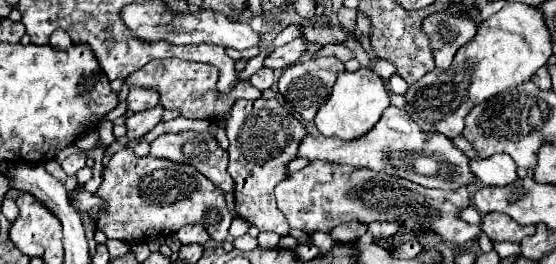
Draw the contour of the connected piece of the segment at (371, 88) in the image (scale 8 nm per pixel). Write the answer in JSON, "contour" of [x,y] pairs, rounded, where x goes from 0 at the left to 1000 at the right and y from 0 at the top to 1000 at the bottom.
{"contour":[[[649,258],[642,273],[617,273],[606,295],[595,371],[574,409],[563,462],[581,515],[642,530],[642,515],[656,515],[656,500],[664,500],[664,485],[671,485],[682,462],[696,402],[700,402],[700,364],[689,303],[664,258]]]}

